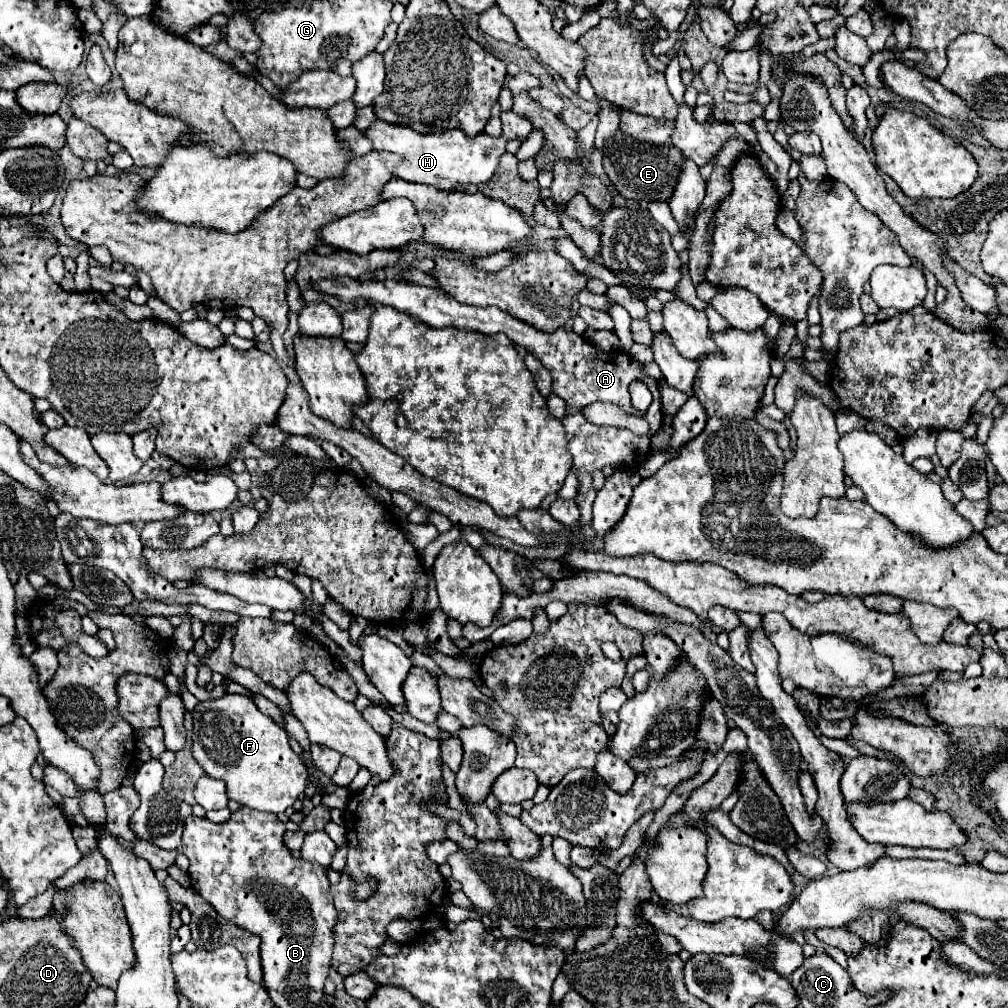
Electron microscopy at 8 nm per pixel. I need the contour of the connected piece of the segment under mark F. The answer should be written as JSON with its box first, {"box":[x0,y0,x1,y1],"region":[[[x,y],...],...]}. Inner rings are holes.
{"box":[192,695,308,813],"region":[[[224,695],[220,699],[200,701],[194,711],[194,729],[192,729],[192,755],[208,777],[222,779],[226,783],[228,799],[250,807],[256,811],[282,813],[294,805],[296,797],[304,791],[308,781],[308,769],[302,759],[290,749],[288,733],[276,725],[268,715],[264,715],[256,703],[244,695]]]}

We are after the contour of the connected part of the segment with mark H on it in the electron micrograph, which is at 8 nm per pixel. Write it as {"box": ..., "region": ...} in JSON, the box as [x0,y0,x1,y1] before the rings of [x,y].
{"box":[364,119,506,191],"region":[[[376,119],[374,123],[370,123],[364,135],[372,141],[374,151],[390,151],[402,157],[402,163],[396,165],[394,169],[394,177],[410,181],[410,183],[432,185],[440,191],[452,191],[456,189],[456,183],[478,185],[488,181],[498,167],[498,159],[506,153],[504,137],[494,139],[486,133],[480,133],[470,139],[460,129],[448,129],[444,133],[422,135],[422,133],[416,133],[414,129],[390,125],[386,121]]]}

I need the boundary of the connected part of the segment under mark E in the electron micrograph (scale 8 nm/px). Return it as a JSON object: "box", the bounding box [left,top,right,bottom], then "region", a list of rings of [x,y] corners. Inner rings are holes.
{"box":[602,129,684,201],"region":[[[620,129],[614,133],[614,137],[606,139],[602,149],[602,165],[610,179],[610,183],[616,187],[616,191],[628,199],[628,201],[668,201],[674,193],[680,165],[684,163],[684,153],[676,149],[674,145],[648,145],[640,143],[634,137],[628,137]]]}

